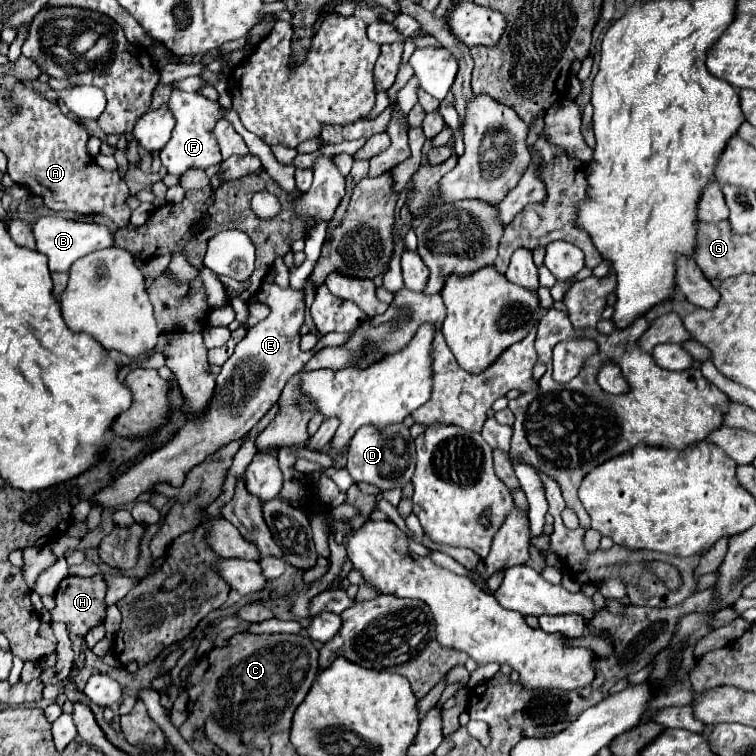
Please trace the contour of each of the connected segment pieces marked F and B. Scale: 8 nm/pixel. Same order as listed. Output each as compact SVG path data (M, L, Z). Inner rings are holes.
M173 90L169 100L169 110L175 118L175 130L169 144L159 152L163 166L169 170L169 174L181 176L181 168L201 168L207 170L209 166L221 164L221 152L213 134L215 124L225 116L219 102L213 102L197 92L187 94L181 90Z
M61 216L39 218L33 224L33 232L35 232L35 240L37 240L37 250L49 258L49 270L51 272L67 272L77 258L87 256L89 252L95 252L101 248L115 246L115 234L109 226L95 224L95 222L67 220Z

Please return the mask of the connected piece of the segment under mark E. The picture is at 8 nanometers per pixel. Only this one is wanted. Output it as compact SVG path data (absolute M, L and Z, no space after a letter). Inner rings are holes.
M263 284L257 292L257 298L271 308L271 314L257 326L249 328L247 336L235 346L235 354L227 360L217 376L215 394L211 396L207 408L197 416L189 416L173 440L165 444L165 448L161 446L131 466L127 472L117 476L113 484L101 488L91 498L93 506L111 508L131 504L143 492L149 492L161 482L179 488L195 464L201 464L207 456L217 452L217 448L243 438L269 412L269 408L277 404L287 380L301 372L301 368L311 358L311 354L299 348L301 326L305 322L305 292L291 286L279 288L277 284Z

